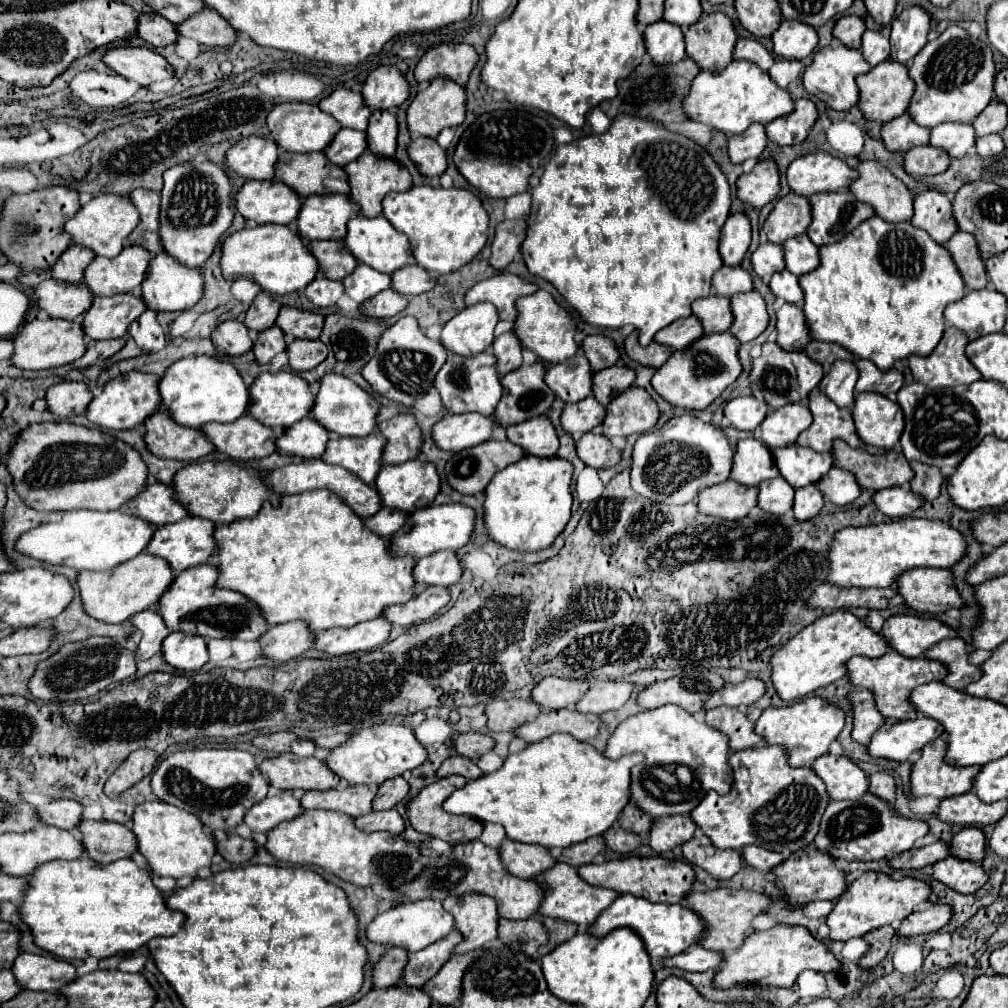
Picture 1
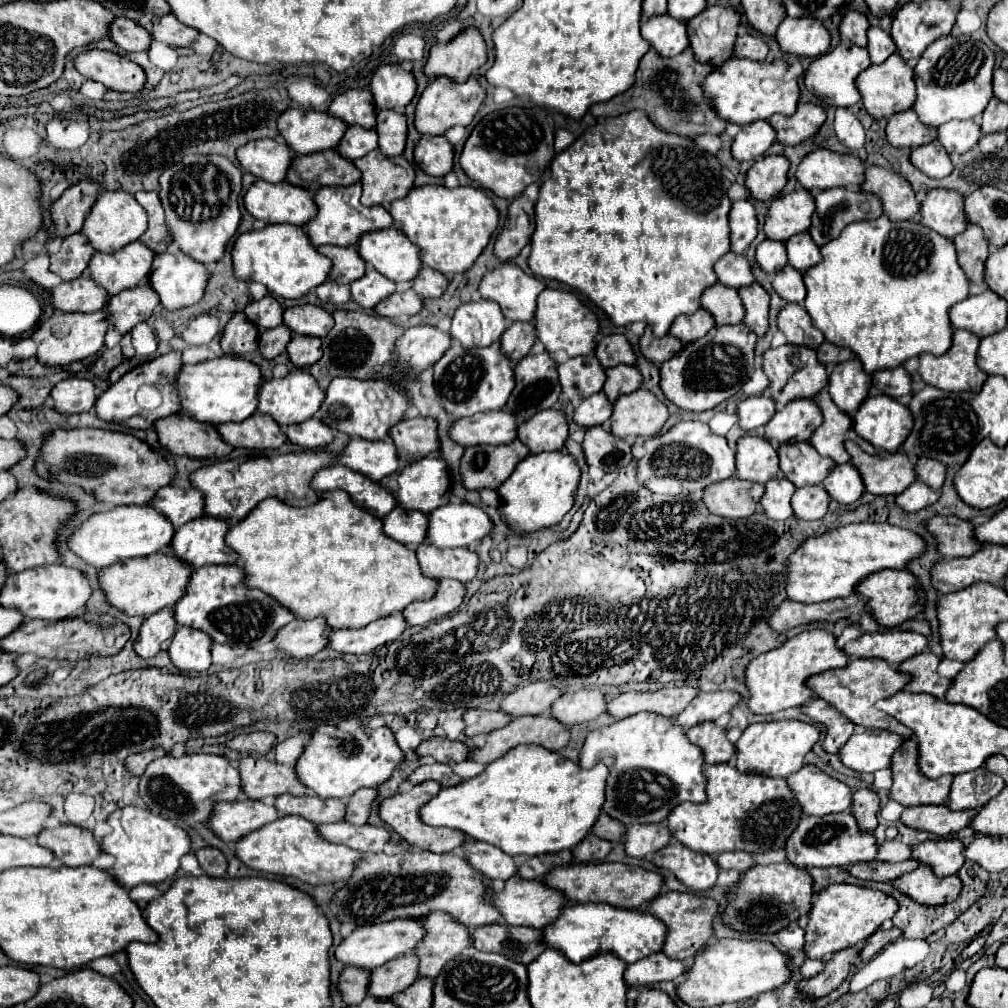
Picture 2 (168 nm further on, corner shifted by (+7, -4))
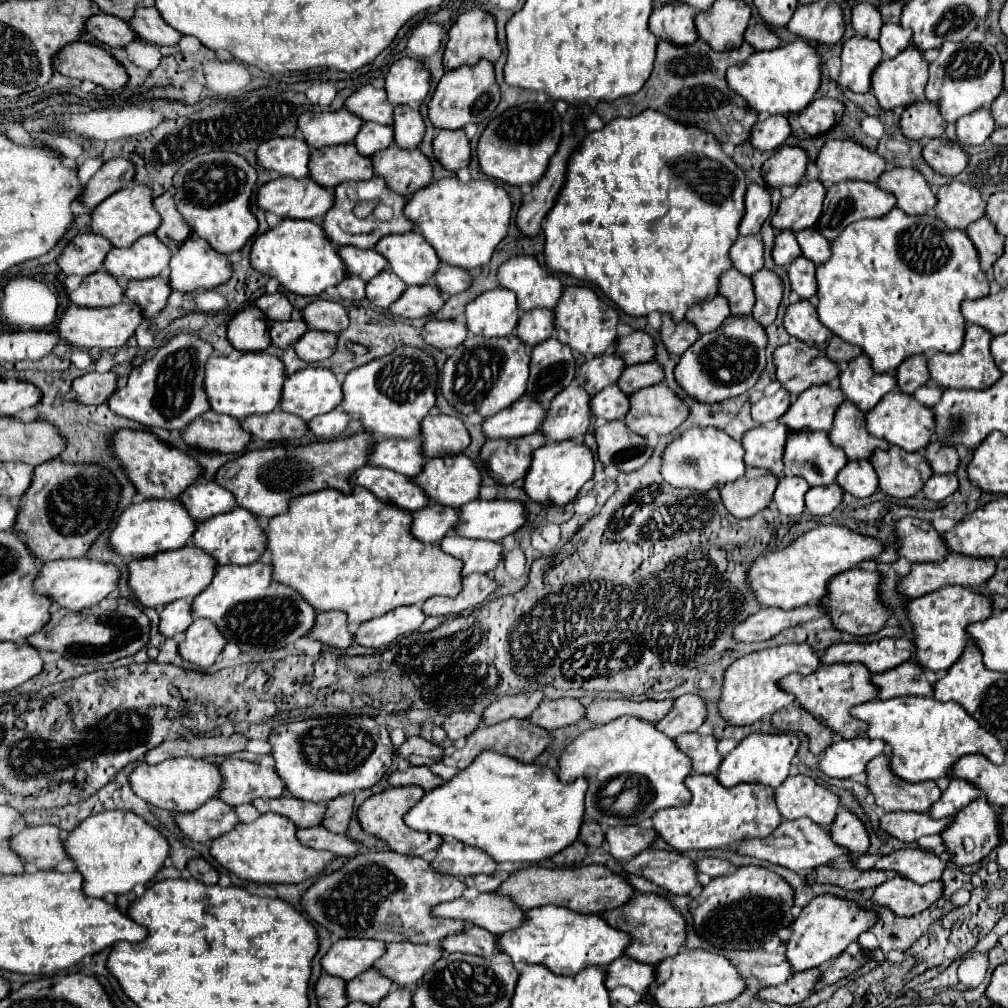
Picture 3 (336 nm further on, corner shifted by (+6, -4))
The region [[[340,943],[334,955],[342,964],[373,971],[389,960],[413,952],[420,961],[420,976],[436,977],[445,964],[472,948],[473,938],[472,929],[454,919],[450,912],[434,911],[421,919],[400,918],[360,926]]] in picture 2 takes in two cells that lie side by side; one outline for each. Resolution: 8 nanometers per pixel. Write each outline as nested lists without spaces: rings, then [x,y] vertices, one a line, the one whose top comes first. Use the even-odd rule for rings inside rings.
[[[434,911],[425,917],[426,936],[414,949],[420,961],[420,976],[436,977],[450,960],[459,957],[462,952],[472,948],[472,929],[460,920],[454,919],[450,912]]]
[[[425,917],[421,919],[400,918],[360,926],[340,942],[334,955],[342,964],[373,971],[373,968],[381,967],[389,960],[412,953],[417,944],[421,943],[426,936],[424,923]]]

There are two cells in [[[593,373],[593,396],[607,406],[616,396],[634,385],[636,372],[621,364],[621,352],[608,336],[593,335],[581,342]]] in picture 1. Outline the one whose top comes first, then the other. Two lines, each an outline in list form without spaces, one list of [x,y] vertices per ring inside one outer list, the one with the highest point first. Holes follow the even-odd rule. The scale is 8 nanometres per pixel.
[[[603,334],[586,337],[581,349],[588,357],[592,373],[620,364],[620,349],[614,340]]]
[[[624,364],[610,366],[593,373],[593,396],[603,406],[607,406],[616,396],[634,385],[636,372]]]

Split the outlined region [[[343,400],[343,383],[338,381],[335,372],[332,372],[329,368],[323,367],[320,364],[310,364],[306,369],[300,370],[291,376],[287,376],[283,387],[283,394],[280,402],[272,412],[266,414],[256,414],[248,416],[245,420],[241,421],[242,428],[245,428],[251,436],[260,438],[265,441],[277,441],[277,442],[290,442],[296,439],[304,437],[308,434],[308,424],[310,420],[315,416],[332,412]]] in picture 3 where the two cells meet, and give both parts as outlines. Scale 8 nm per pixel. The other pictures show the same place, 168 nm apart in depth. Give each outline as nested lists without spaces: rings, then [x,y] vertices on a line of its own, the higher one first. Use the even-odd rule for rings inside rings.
[[[310,364],[306,369],[287,376],[283,387],[283,394],[277,409],[285,410],[289,414],[300,416],[302,420],[310,422],[315,416],[332,412],[343,400],[343,383],[338,381],[335,372],[320,364]]]
[[[275,409],[266,414],[248,416],[241,421],[251,436],[265,441],[290,442],[308,434],[308,422],[285,410]]]

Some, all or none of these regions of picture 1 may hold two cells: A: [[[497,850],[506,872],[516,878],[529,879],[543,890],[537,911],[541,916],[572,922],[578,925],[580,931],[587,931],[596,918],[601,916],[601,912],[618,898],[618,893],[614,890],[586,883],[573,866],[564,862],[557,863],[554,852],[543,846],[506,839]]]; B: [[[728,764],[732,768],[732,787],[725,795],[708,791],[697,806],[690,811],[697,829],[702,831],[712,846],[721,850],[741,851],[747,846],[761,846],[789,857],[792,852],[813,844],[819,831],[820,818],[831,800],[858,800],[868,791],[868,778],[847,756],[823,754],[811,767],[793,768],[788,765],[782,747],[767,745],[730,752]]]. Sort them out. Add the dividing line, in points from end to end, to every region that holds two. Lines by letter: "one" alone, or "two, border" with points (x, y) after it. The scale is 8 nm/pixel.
A: two, border (556, 863), (542, 872), (528, 878)
B: two, border (811, 767), (823, 782), (827, 795), (831, 799)

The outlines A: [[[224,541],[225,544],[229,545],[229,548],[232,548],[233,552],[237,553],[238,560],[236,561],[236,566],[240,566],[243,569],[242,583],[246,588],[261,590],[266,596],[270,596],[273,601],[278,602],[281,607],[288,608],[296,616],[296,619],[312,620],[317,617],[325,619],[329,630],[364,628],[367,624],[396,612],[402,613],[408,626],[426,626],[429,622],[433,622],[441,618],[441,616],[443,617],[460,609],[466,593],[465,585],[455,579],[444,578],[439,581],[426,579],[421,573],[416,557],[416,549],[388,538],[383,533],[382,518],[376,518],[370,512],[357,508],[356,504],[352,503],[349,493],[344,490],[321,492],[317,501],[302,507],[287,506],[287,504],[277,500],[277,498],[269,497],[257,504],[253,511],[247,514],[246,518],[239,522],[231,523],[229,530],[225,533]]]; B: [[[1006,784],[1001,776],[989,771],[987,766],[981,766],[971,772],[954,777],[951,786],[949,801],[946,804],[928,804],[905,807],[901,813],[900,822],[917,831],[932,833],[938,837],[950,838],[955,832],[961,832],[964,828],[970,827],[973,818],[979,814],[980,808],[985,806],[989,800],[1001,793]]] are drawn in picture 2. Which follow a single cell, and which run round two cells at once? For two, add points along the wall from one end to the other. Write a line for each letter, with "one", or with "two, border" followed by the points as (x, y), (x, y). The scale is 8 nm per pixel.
A: two, border (438, 581), (432, 596), (427, 599), (412, 601), (402, 612)
B: two, border (945, 806), (952, 809), (979, 809)

